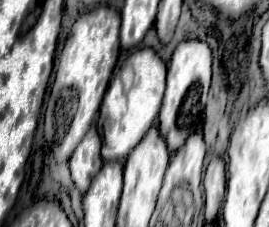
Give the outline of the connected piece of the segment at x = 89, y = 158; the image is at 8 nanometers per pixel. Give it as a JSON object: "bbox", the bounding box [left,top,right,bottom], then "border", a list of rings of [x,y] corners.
{"bbox":[69,121,103,193],"border":[[[93,121],[93,125],[85,133],[85,137],[79,141],[77,149],[73,151],[73,155],[69,159],[71,179],[73,179],[75,187],[83,193],[87,191],[91,179],[103,165],[103,159],[99,157],[99,147],[101,147],[101,139],[97,135],[97,123]]]}

